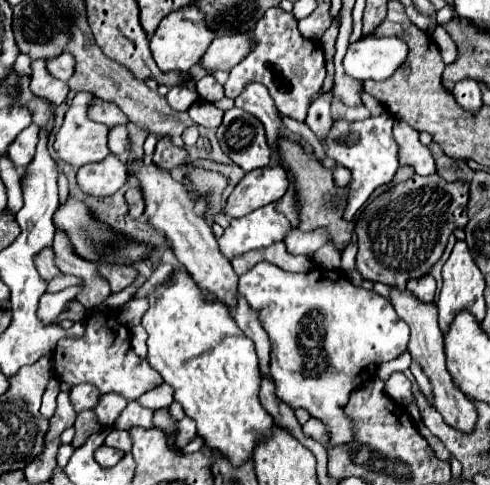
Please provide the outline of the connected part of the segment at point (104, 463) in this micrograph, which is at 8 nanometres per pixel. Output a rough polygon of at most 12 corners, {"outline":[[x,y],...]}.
{"outline":[[97,449],[101,467],[115,467],[125,453],[121,449]]}

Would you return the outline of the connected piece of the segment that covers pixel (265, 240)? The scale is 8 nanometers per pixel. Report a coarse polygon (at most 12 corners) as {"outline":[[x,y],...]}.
{"outline":[[271,203],[229,221],[217,239],[227,259],[285,239]]}

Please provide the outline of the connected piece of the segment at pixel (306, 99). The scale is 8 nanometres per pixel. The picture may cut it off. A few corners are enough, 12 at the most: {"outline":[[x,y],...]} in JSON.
{"outline":[[269,9],[225,95],[249,81],[279,113],[305,121],[327,75],[319,43],[297,17]]}

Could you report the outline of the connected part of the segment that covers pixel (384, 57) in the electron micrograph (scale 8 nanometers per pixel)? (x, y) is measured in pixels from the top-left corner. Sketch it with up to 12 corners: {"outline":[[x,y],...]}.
{"outline":[[361,37],[347,47],[345,73],[385,81],[407,59],[397,37]]}

